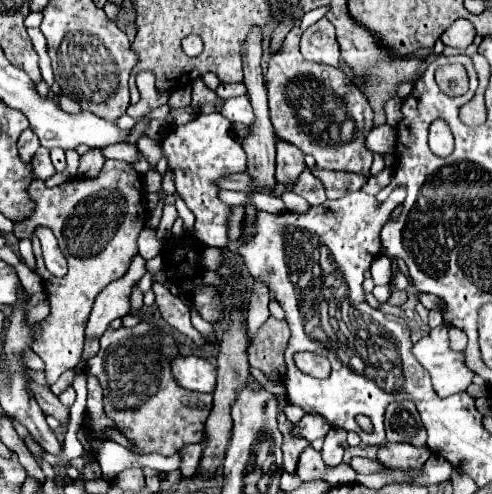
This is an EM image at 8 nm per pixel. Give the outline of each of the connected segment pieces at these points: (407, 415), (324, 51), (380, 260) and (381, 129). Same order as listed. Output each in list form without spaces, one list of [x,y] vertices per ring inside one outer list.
[[[410,400],[392,402],[386,408],[386,440],[388,442],[408,442],[412,446],[426,446],[426,430],[420,422],[418,410]]]
[[[318,20],[310,28],[304,30],[300,52],[306,60],[322,62],[328,66],[340,64],[340,50],[334,36],[334,26],[328,20]]]
[[[376,256],[372,266],[370,266],[374,284],[390,284],[392,280],[392,264],[386,256]]]
[[[382,124],[366,136],[366,148],[372,154],[394,154],[396,148],[396,128]]]

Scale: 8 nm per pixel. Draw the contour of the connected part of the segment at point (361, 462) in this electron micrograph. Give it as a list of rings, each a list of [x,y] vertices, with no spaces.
[[[352,458],[350,466],[358,474],[374,474],[374,472],[384,472],[386,470],[378,460],[368,460],[368,458]]]

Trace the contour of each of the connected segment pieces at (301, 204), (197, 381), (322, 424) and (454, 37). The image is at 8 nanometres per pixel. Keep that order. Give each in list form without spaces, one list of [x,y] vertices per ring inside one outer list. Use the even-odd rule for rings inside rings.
[[[286,192],[286,194],[282,196],[282,200],[284,200],[286,210],[292,210],[292,212],[306,212],[306,210],[310,208],[310,204],[308,204],[302,196],[298,196],[298,194],[294,194],[294,192]]]
[[[180,356],[172,362],[174,378],[180,386],[196,392],[214,392],[216,388],[216,368],[198,356]]]
[[[306,414],[298,424],[292,426],[292,434],[304,440],[322,438],[328,434],[328,430],[330,430],[330,424],[320,414]]]
[[[460,18],[456,20],[444,34],[442,34],[442,40],[446,46],[452,46],[452,48],[466,48],[474,42],[474,36],[476,36],[476,30],[472,26],[472,22]]]

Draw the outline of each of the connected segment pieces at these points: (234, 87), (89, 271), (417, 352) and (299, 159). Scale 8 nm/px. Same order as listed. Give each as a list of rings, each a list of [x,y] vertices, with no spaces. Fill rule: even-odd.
[[[243,82],[236,84],[220,84],[216,89],[216,94],[221,98],[228,99],[246,94],[246,87]]]
[[[106,160],[100,174],[92,180],[74,178],[56,188],[46,188],[42,180],[32,180],[28,192],[30,192],[30,198],[36,202],[36,210],[28,220],[14,224],[16,238],[34,238],[34,230],[38,226],[46,226],[54,232],[54,236],[60,244],[60,250],[68,258],[68,274],[62,278],[56,278],[46,270],[42,256],[36,254],[36,274],[42,276],[42,280],[44,280],[44,288],[50,298],[50,314],[42,322],[38,322],[38,326],[34,328],[32,350],[42,358],[42,362],[46,366],[44,368],[46,384],[52,386],[66,370],[74,368],[80,362],[82,346],[84,346],[84,328],[86,328],[86,322],[92,312],[92,304],[94,304],[96,296],[110,282],[120,280],[128,272],[132,258],[138,254],[136,240],[146,222],[146,206],[142,202],[144,184],[142,184],[142,176],[138,176],[138,172],[132,168],[132,164]]]
[[[440,326],[414,344],[412,352],[418,362],[430,372],[432,386],[438,396],[452,396],[464,392],[474,374],[464,364],[464,354],[448,348],[448,328]]]
[[[278,140],[276,150],[278,150],[278,156],[276,156],[276,182],[290,188],[306,168],[304,154],[296,146],[292,146],[288,142],[282,142],[282,140]]]

